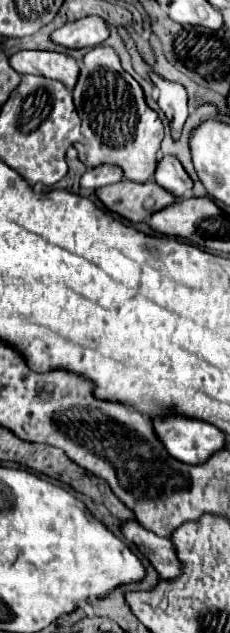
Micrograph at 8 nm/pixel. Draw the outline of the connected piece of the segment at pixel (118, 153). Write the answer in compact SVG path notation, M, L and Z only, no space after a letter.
M97 46L85 54L79 80L73 88L73 100L81 116L81 134L85 140L77 146L81 162L93 168L101 164L117 164L125 170L127 180L135 182L147 182L155 172L157 184L177 198L191 192L193 180L175 156L163 156L157 164L157 150L163 140L165 124L161 116L147 106L139 82L123 70L113 48Z

